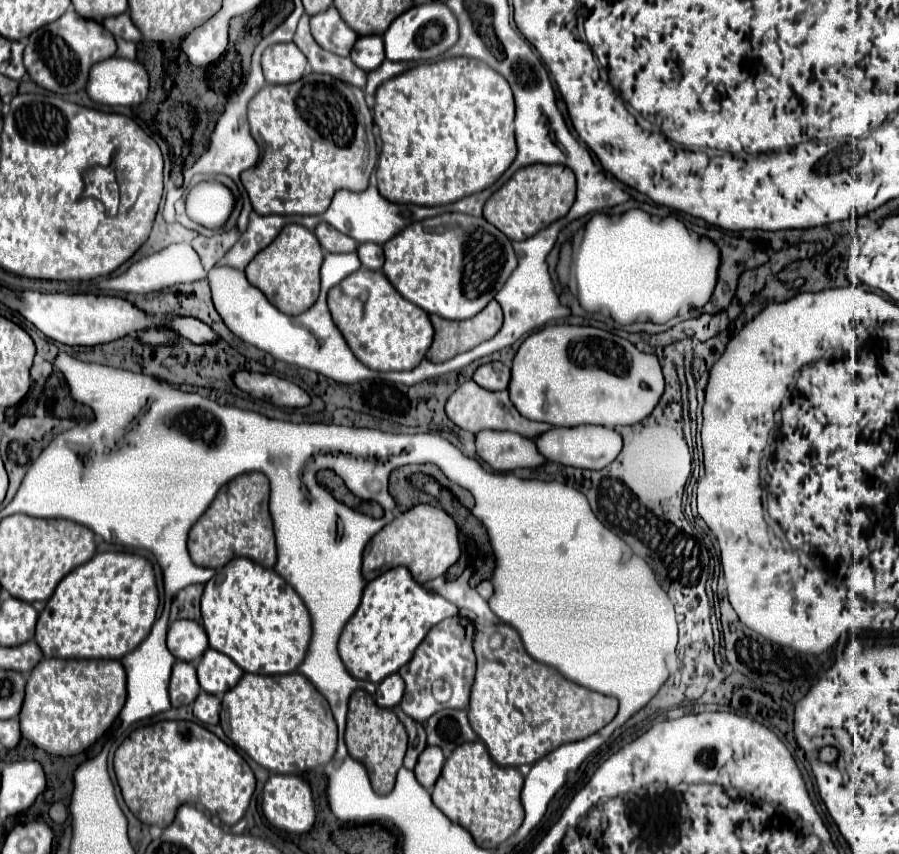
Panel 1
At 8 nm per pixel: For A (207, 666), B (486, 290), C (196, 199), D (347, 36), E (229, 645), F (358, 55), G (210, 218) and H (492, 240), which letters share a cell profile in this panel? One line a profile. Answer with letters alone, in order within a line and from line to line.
A
B H
C G
D
E
F

